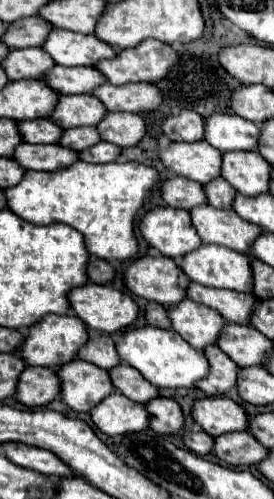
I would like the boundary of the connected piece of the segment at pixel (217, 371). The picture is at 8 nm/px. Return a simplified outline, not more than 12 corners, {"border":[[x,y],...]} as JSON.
{"border":[[214,344],[204,348],[210,372],[196,382],[208,396],[236,388],[238,366]]}

